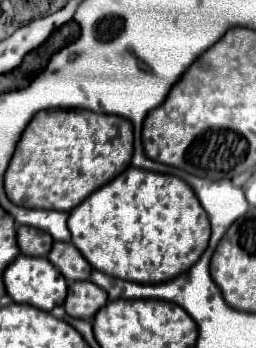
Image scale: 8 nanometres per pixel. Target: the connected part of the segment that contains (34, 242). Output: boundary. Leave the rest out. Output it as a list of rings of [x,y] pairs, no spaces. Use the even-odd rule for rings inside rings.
[[[26,225],[18,227],[18,245],[24,255],[46,257],[48,251],[52,249],[52,243],[54,243],[54,239],[40,229],[26,227]]]

